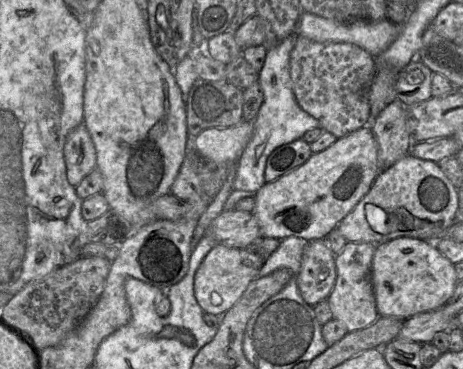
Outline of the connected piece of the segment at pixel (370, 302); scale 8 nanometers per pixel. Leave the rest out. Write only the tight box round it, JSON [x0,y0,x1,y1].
[327,242,380,332]

